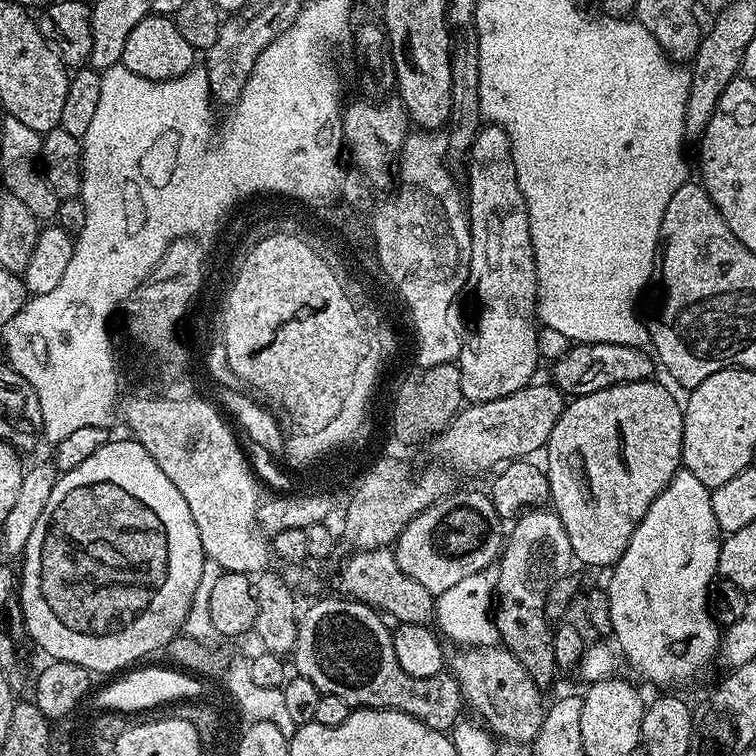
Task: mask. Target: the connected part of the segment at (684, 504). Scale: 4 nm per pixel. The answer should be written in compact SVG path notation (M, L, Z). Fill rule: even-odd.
M681 470L666 490L654 498L642 522L638 522L626 550L611 569L612 577L606 583L611 608L611 635L616 636L615 643L623 659L625 656L646 679L656 684L684 680L702 671L712 659L717 659L722 632L710 607L710 593L718 576L716 567L721 539L710 489L702 486L694 474Z

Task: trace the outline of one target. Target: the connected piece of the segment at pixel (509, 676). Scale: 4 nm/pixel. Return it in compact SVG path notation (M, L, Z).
M503 646L495 648L461 647L450 656L450 671L456 677L460 692L467 707L477 712L475 715L501 741L513 740L516 744L531 745L544 721L546 700L540 697L541 685L530 678L530 674L514 658L514 654Z

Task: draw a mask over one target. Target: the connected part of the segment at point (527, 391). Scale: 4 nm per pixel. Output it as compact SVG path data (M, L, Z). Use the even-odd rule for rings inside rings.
M533 382L514 394L490 402L469 403L444 429L431 437L432 452L440 459L437 461L462 472L495 469L510 460L535 457L535 452L547 445L550 430L554 430L554 422L558 422L564 413L565 403L564 393L551 382Z

